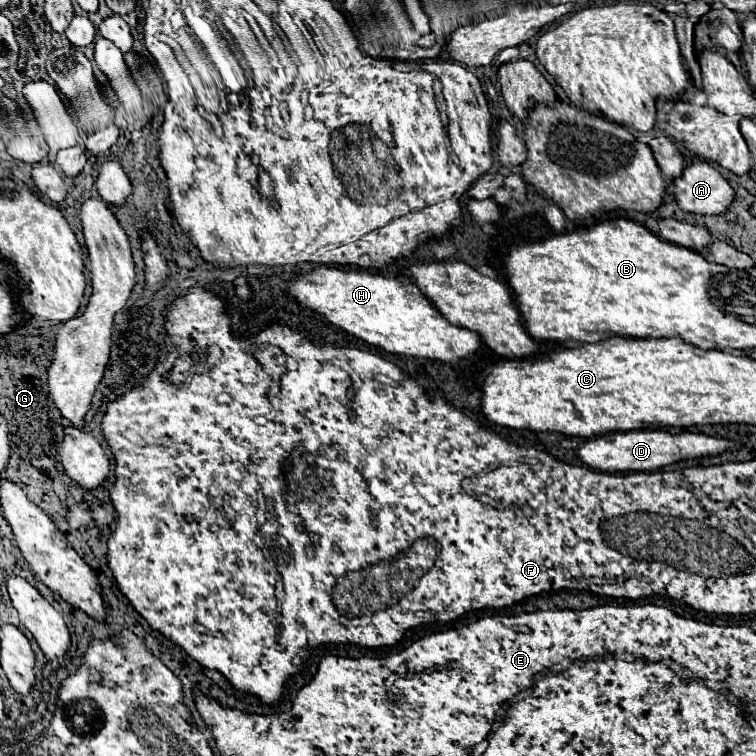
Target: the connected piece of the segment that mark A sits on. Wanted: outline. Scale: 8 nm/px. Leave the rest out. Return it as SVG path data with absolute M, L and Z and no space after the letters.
M693 162L673 186L679 208L693 214L723 214L735 200L731 184L709 162Z

